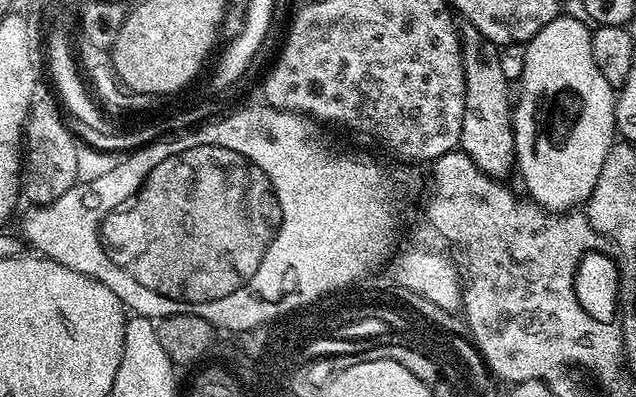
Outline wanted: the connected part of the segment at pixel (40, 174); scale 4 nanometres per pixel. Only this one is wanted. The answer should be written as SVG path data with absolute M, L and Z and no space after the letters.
M38 83L31 95L30 111L25 121L24 172L21 178L21 192L33 206L49 205L62 197L79 182L79 144L64 125L62 107L49 84Z

